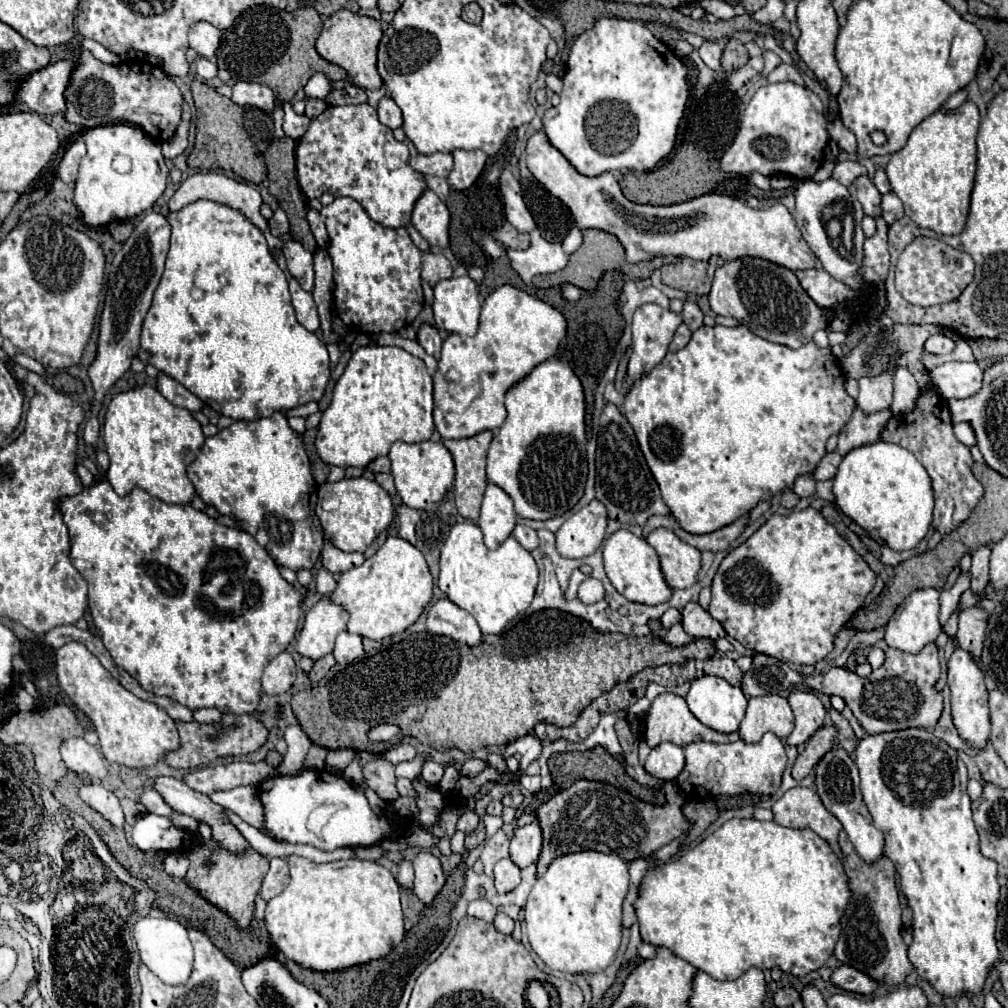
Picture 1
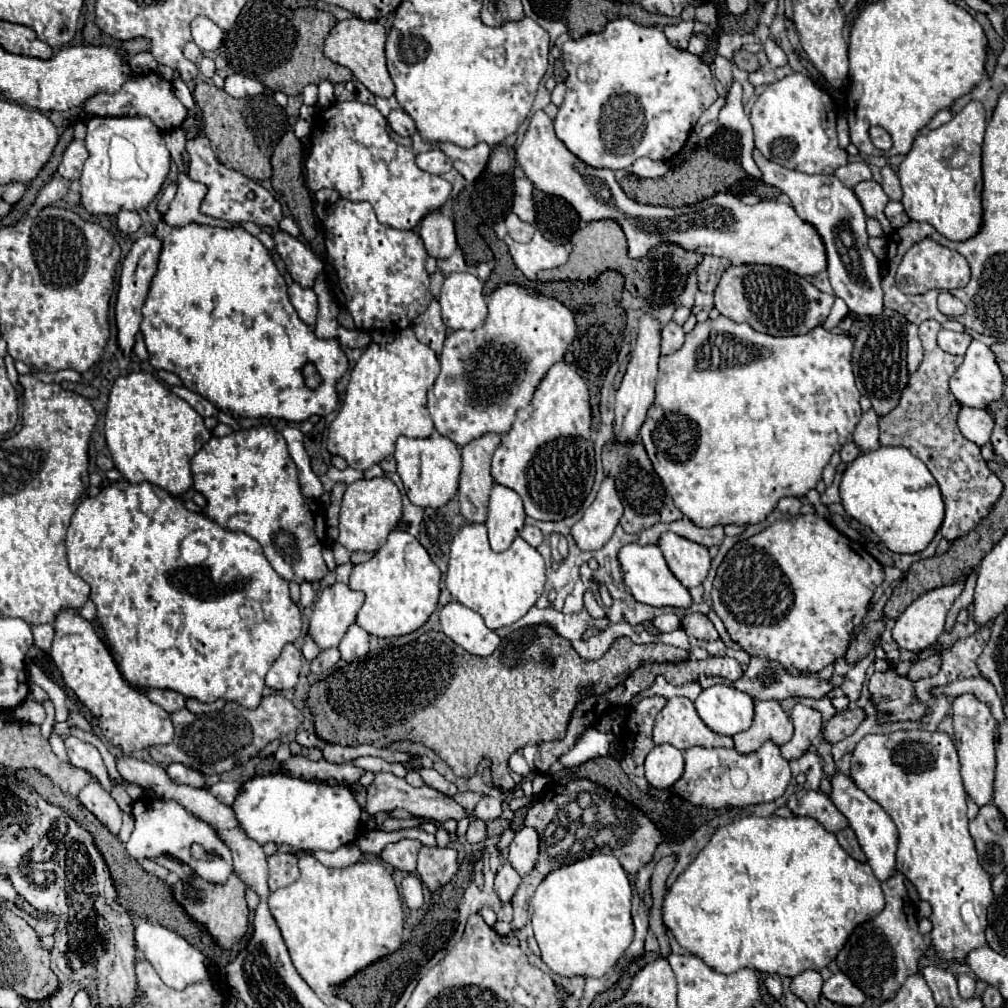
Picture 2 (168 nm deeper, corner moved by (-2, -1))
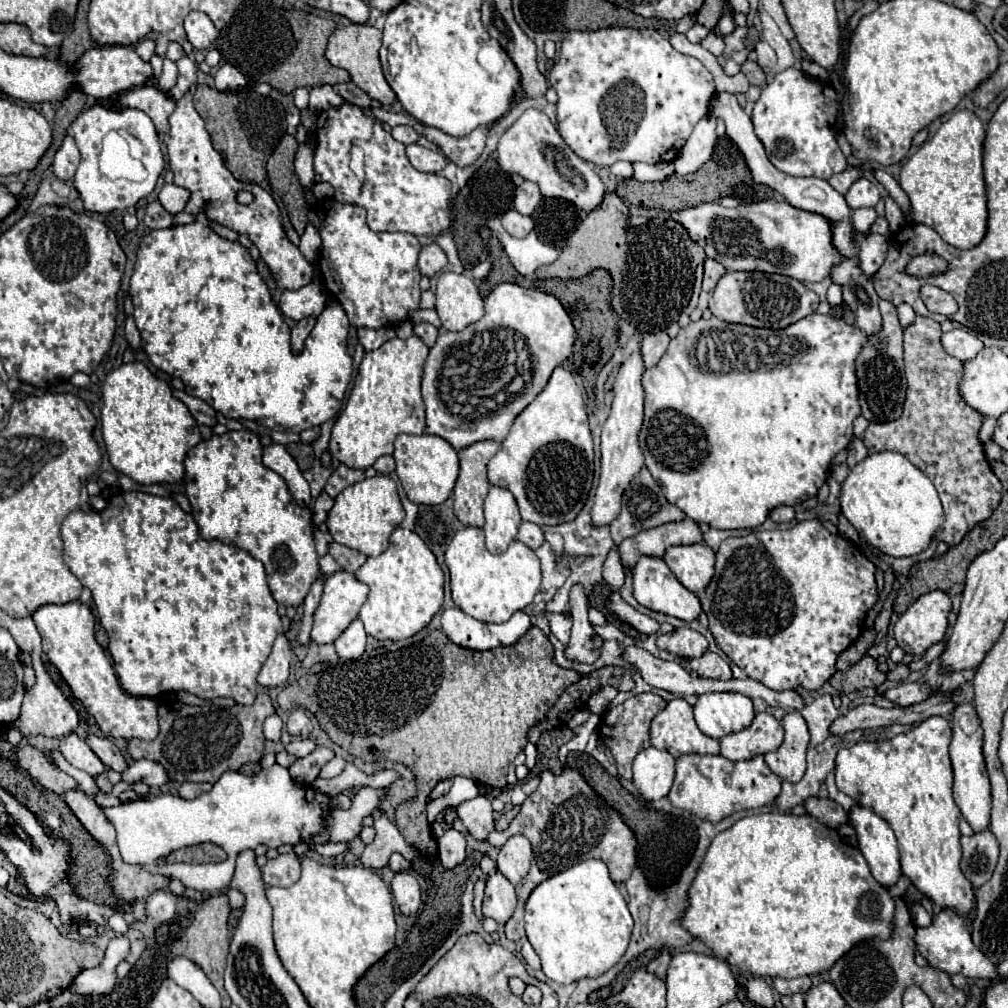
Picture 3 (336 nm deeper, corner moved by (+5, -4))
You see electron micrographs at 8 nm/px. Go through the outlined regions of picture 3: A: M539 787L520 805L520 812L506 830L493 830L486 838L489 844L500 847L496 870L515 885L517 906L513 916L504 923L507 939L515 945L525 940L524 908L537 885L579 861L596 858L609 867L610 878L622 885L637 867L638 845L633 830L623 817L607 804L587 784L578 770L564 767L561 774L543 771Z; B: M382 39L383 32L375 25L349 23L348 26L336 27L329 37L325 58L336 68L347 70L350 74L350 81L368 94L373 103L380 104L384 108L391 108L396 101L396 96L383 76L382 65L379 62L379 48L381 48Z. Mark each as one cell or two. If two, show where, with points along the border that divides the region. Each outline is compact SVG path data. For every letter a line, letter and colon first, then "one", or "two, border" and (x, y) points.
A: two, border (500, 847), (516, 834), (524, 835), (530, 843), (530, 866), (516, 885)
B: one

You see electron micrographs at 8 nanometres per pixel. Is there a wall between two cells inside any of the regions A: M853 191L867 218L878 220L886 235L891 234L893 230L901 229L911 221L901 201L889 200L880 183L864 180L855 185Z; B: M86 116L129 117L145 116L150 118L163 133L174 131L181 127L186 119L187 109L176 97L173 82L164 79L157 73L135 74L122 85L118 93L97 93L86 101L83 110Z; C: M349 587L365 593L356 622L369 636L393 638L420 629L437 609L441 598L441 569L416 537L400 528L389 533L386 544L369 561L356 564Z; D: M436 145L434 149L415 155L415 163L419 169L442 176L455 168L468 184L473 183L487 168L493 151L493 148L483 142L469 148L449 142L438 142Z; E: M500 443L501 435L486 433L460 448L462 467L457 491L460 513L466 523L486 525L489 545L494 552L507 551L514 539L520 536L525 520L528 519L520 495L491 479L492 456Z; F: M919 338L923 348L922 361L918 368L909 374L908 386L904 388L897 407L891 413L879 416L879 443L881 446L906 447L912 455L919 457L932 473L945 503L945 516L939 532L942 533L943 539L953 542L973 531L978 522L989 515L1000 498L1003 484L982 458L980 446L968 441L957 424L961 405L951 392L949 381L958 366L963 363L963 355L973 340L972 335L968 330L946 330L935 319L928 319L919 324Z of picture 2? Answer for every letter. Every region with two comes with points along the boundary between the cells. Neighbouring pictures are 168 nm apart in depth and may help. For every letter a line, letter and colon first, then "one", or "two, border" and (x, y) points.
A: two, border (889, 200), (885, 204), (883, 212), (893, 229)
B: one
C: one
D: two, border (437, 145), (451, 160), (453, 167)
E: two, border (495, 483), (489, 494), (485, 523)
F: two, border (942, 327), (936, 335), (937, 344), (947, 352), (962, 356)

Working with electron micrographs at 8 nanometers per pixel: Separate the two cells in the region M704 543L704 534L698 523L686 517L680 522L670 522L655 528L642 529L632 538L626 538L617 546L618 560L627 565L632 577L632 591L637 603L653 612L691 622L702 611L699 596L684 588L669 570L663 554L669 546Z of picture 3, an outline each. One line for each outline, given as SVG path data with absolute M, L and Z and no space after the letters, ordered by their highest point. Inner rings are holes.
M686 517L680 522L670 522L655 528L642 529L632 538L617 546L618 560L633 568L641 555L663 557L669 546L704 543L704 534L698 523Z
M641 555L633 568L629 569L632 577L632 591L637 603L653 612L691 622L702 611L699 596L684 588L669 570L663 557Z

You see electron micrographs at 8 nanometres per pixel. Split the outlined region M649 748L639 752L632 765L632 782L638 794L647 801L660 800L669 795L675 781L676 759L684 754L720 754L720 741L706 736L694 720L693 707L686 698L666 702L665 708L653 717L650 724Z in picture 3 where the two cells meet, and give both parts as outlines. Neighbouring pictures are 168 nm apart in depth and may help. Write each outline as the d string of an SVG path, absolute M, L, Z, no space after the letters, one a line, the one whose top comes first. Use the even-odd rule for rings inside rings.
M681 697L666 702L665 708L653 717L650 724L650 744L654 748L667 750L675 759L684 754L720 754L720 741L699 730L692 705Z
M649 746L639 752L632 765L632 782L647 801L669 795L675 781L676 759L667 750Z

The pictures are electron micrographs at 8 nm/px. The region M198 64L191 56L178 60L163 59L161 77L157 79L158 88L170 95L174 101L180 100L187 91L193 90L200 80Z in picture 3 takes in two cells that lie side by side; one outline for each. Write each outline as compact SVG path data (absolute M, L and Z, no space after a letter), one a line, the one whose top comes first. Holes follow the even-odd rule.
M184 56L176 60L178 69L177 82L171 90L167 91L174 101L180 100L187 91L193 90L200 80L197 80L197 75L200 77L198 64L194 62L191 56Z
M165 57L165 59L163 59L161 77L156 81L158 88L167 93L168 90L171 90L171 88L175 86L177 77L178 69L176 66L176 60L167 59Z

